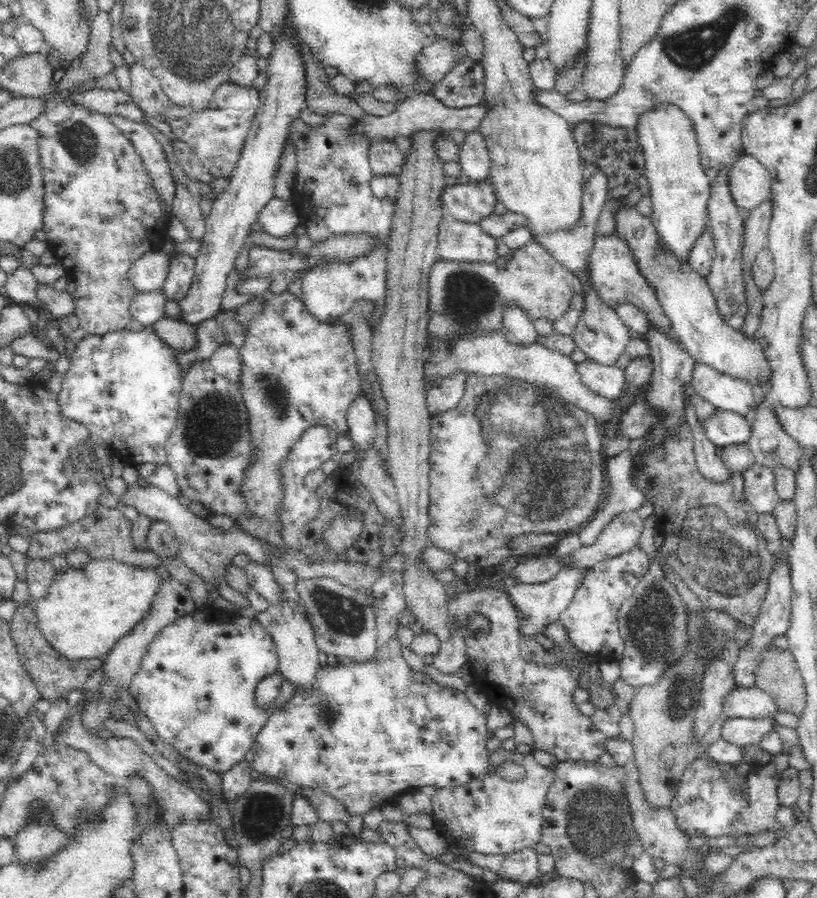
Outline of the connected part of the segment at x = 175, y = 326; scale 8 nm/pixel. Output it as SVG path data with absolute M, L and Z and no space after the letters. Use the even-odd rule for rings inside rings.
M162 318L152 323L150 329L154 329L154 334L172 352L194 348L196 331L178 319Z

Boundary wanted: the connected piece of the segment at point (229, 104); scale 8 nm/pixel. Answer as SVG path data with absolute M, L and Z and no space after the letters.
M132 64L129 69L131 78L130 94L133 101L150 118L155 118L158 122L168 124L172 134L184 141L192 149L196 158L212 175L216 178L230 178L242 154L255 114L259 109L259 90L254 85L248 88L230 80L224 81L214 91L210 106L206 110L197 111L191 106L174 104L167 97L160 81L142 64Z

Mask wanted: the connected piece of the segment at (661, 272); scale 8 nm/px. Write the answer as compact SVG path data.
M622 206L615 215L618 233L633 247L639 267L649 284L655 289L659 304L669 319L674 333L695 361L705 362L718 372L747 382L766 386L772 382L772 367L764 353L762 344L741 329L733 328L717 308L714 294L707 279L692 273L688 264L681 265L659 248L656 233L649 218L640 216L634 206Z

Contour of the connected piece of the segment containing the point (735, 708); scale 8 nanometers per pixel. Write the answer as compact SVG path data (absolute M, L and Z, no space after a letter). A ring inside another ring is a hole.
M756 686L734 687L721 700L721 711L725 718L754 718L777 713L775 701Z

